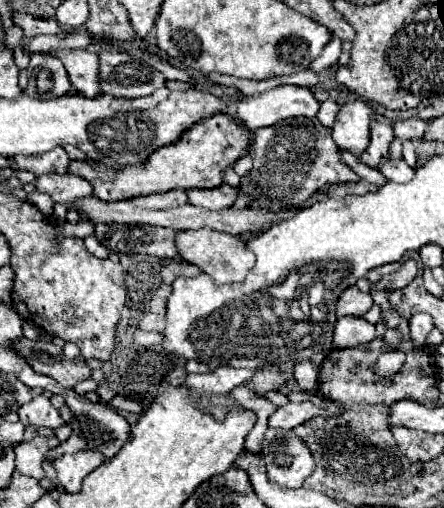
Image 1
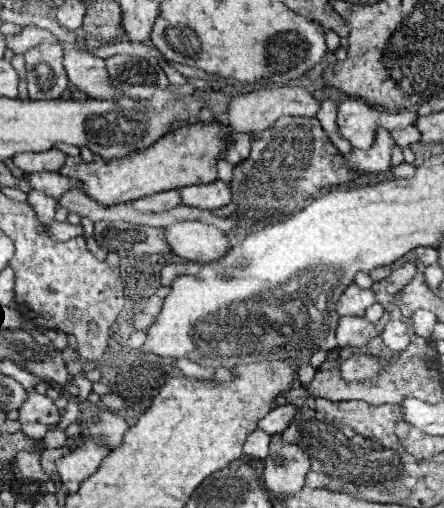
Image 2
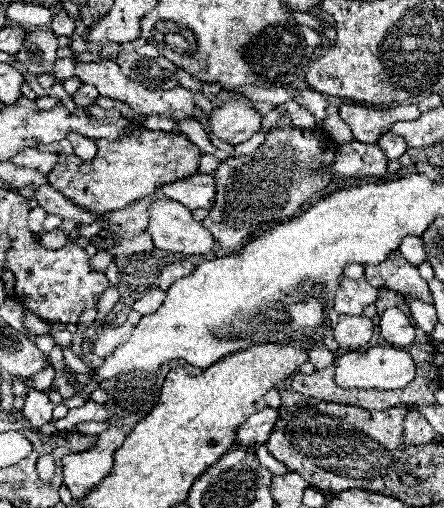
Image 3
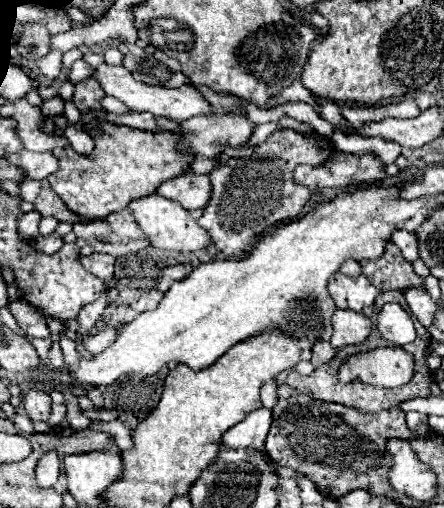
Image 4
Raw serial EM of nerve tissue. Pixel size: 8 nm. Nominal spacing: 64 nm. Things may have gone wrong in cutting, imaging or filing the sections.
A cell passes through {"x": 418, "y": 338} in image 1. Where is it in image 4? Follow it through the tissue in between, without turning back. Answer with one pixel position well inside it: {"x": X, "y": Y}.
{"x": 423, "y": 308}

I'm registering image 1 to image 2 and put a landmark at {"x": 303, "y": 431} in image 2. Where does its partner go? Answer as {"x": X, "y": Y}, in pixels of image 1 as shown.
{"x": 303, "y": 431}

